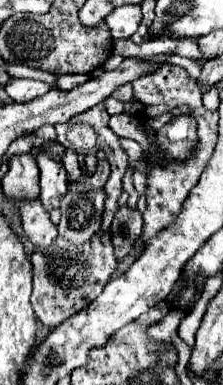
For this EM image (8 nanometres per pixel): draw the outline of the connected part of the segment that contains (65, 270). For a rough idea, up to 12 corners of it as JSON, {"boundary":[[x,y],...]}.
{"boundary":[[110,232],[32,254],[32,306],[56,328],[116,268]]}

